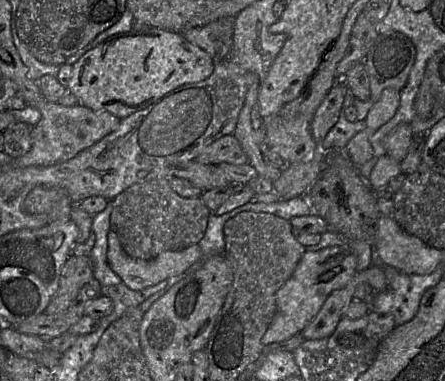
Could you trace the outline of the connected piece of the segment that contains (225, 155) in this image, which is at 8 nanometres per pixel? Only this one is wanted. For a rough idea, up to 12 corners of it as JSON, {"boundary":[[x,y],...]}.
{"boundary":[[229,134],[207,146],[196,157],[200,164],[241,165],[248,158]]}

